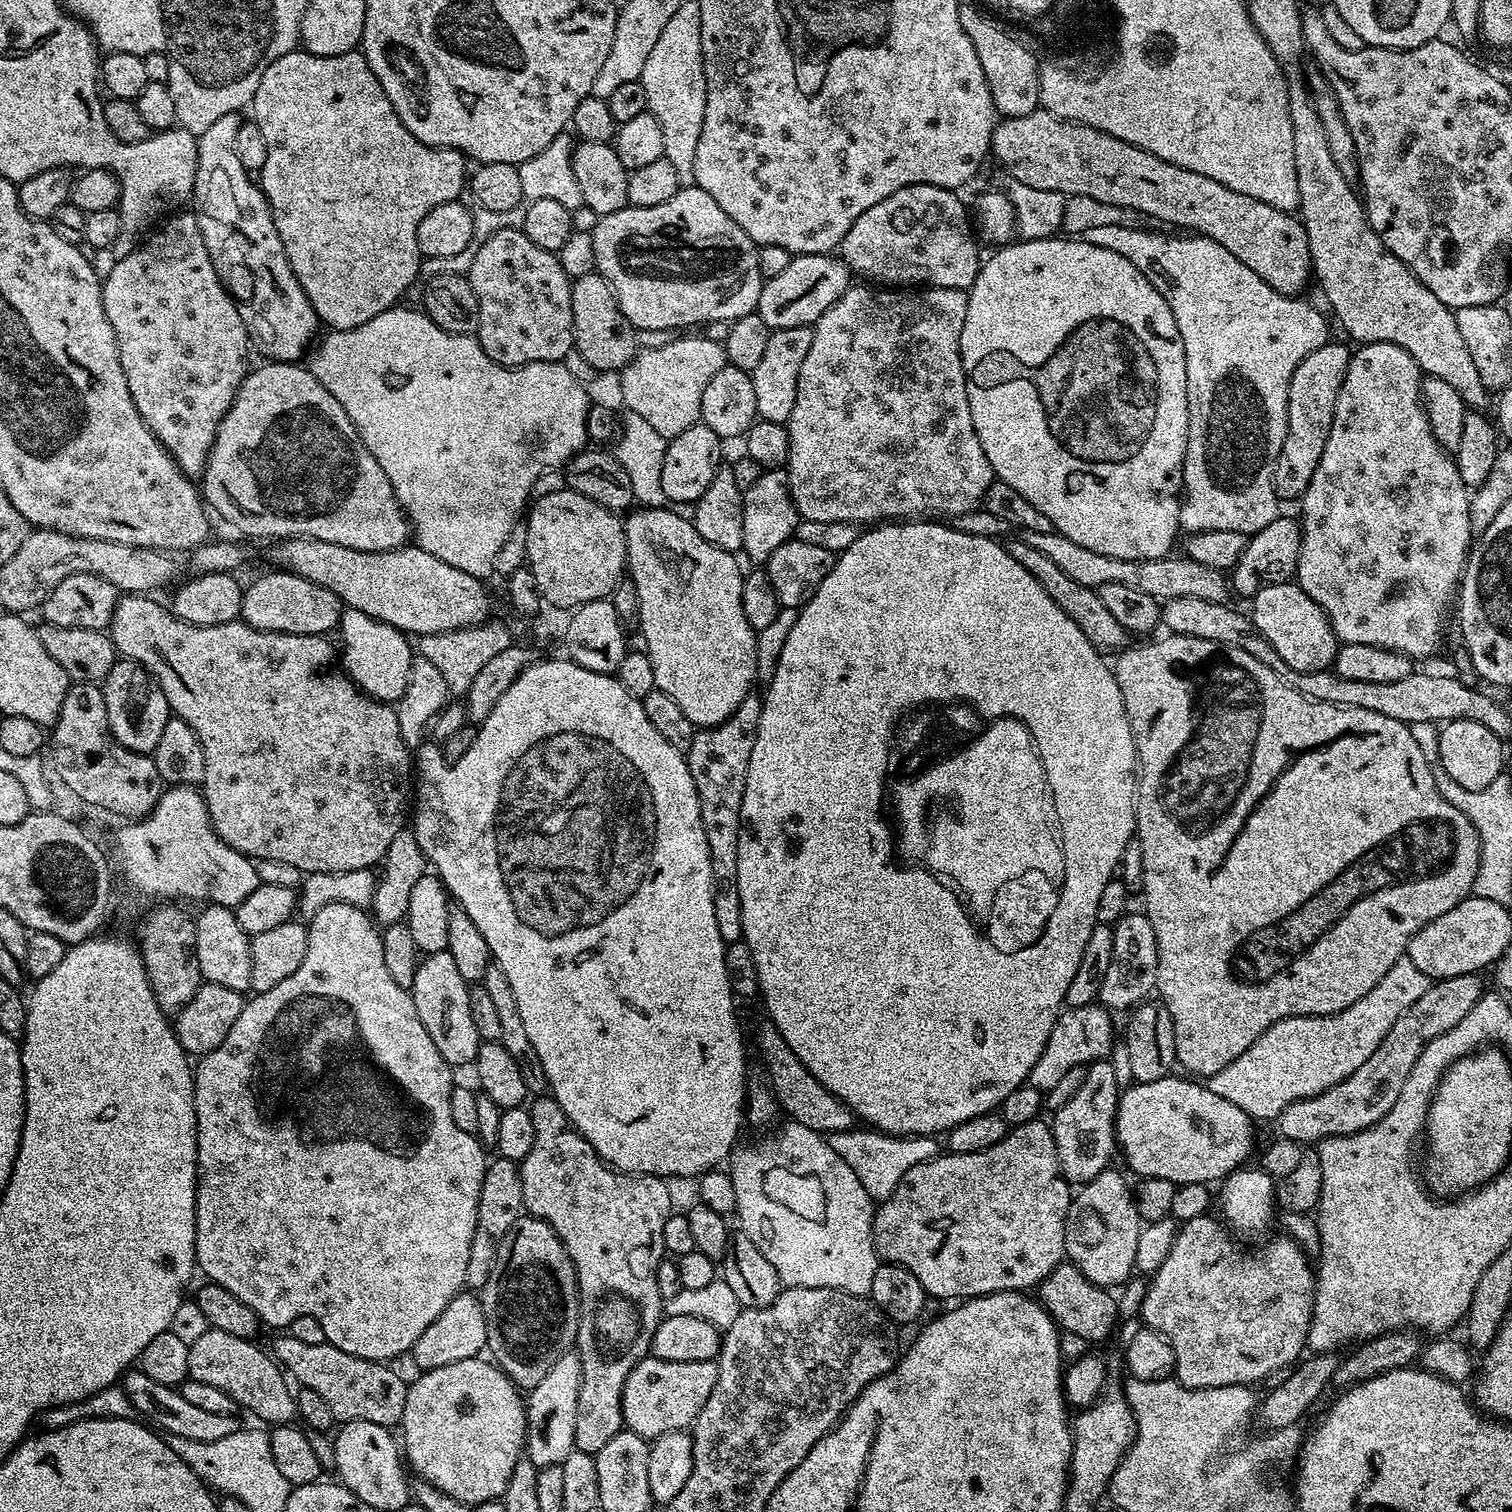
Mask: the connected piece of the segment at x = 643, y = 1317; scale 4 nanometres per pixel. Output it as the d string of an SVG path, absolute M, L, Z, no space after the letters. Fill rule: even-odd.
M622 1172L622 1178L630 1179L622 1180L618 1184L618 1188L616 1188L616 1198L612 1200L612 1204L614 1204L612 1206L612 1222L600 1222L598 1228L602 1226L602 1236L592 1246L592 1250L588 1250L586 1254L580 1254L580 1256L572 1259L572 1265L576 1268L576 1288L580 1291L580 1325L578 1326L574 1351L580 1357L580 1365L582 1366L582 1386L578 1390L577 1452L590 1452L595 1454L598 1450L602 1450L602 1446L606 1446L606 1442L610 1442L610 1438L614 1438L614 1434L618 1434L624 1428L624 1415L622 1414L624 1383L630 1374L630 1370L634 1370L634 1366L638 1366L638 1362L651 1353L652 1339L654 1338L656 1327L659 1326L662 1319L662 1301L658 1294L656 1271L658 1270L660 1261L665 1259L666 1256L664 1243L662 1242L662 1230L666 1227L666 1218L673 1215L674 1212L674 1208L672 1208L672 1192L668 1189L669 1181L658 1176L642 1176L631 1172Z

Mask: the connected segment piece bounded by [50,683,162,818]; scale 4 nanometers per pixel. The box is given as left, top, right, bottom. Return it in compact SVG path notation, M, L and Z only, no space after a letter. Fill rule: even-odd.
M73 683L69 687L66 698L62 702L62 710L55 724L50 728L50 752L51 748L52 760L56 763L56 772L60 775L61 782L84 804L93 804L104 812L124 816L120 818L139 818L147 816L160 801L162 781L156 763L151 755L131 752L116 741L114 734L108 729L103 691L97 685Z

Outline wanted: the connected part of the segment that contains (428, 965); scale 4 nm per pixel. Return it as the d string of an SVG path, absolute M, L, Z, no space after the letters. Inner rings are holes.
M445 950L427 953L421 959L410 989L414 1010L418 1010L422 1026L426 1026L426 1034L434 1038L438 1054L442 1054L449 1066L471 1065L482 1043L478 1030L474 1030L474 1018L470 1015L469 987L468 981L462 978L454 958L450 958L450 954Z

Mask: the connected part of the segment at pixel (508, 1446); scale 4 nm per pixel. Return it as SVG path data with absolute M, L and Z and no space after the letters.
M480 1356L450 1362L450 1366L430 1368L419 1375L416 1381L413 1379L409 1383L406 1410L399 1423L399 1427L404 1428L402 1452L411 1471L416 1471L438 1491L445 1492L448 1500L475 1506L501 1499L510 1482L510 1474L514 1474L514 1466L526 1452L524 1437L528 1434L528 1414L521 1389L491 1359Z

